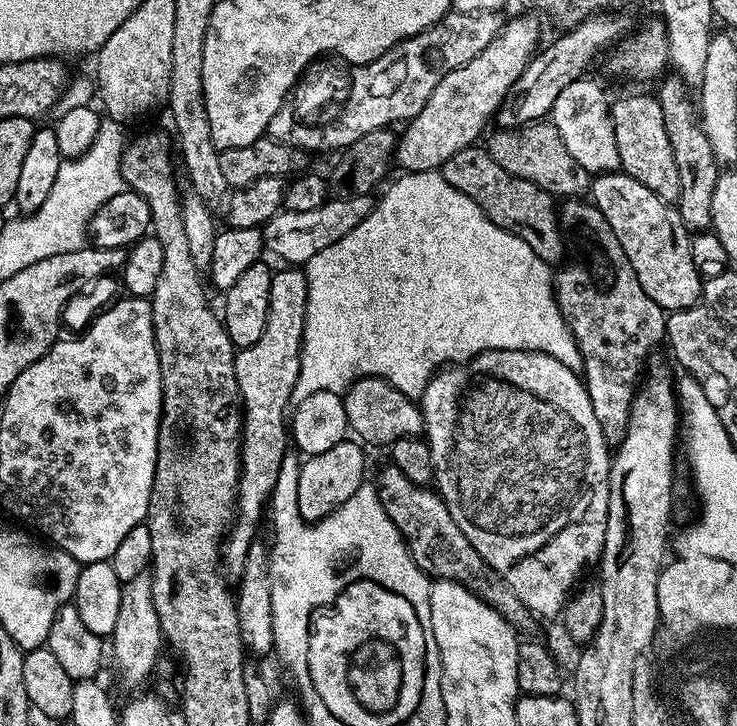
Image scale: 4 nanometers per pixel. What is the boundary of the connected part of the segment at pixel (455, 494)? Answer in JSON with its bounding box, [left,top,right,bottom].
[418,350,612,617]

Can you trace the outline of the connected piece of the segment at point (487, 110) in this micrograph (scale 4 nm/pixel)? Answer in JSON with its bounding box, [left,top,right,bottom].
[395,14,542,172]

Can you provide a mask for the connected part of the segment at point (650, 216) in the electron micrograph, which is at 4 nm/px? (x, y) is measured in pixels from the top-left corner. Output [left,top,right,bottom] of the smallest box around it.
[590,170,702,313]

